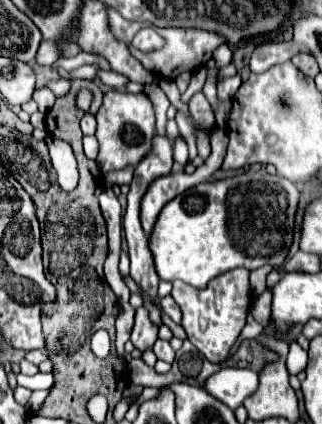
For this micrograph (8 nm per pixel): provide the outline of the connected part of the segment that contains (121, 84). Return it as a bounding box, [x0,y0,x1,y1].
[97,70,127,90]

